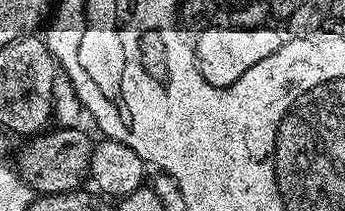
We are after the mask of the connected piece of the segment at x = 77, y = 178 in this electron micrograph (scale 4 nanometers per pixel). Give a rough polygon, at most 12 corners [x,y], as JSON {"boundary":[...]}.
{"boundary":[[51,128],[24,142],[17,169],[36,195],[88,181],[93,138]]}

